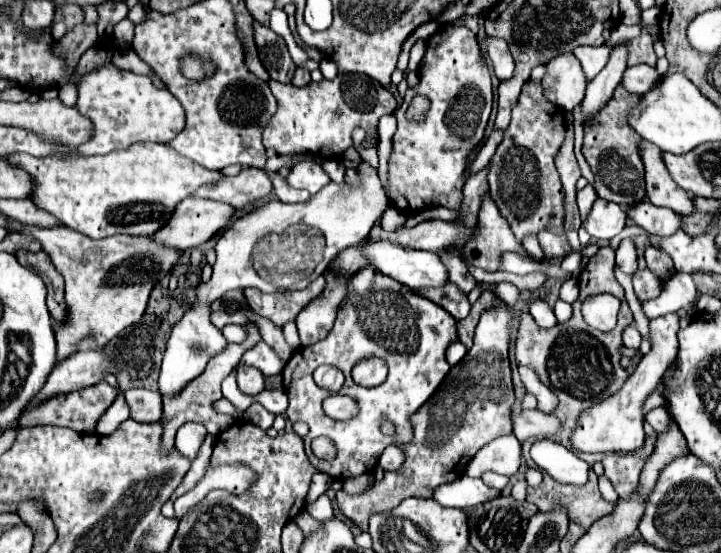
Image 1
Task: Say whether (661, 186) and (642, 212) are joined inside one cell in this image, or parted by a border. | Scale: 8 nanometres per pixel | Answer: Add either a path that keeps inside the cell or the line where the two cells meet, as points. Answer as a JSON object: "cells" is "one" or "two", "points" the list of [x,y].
{"cells":"two","points":[[647,199],[650,202],[652,202],[654,206],[669,208],[670,210],[673,210],[674,212],[677,212],[679,215],[681,215]]}

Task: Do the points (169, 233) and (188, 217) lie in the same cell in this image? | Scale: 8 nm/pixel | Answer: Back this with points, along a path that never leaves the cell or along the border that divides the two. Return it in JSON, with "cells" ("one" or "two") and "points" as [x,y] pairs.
{"cells":"one","points":[[180,229]]}

